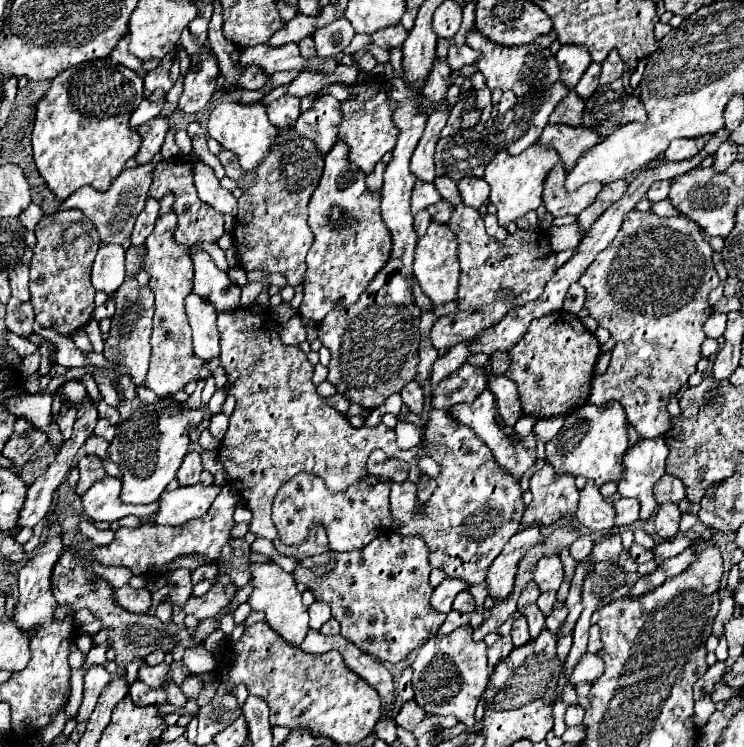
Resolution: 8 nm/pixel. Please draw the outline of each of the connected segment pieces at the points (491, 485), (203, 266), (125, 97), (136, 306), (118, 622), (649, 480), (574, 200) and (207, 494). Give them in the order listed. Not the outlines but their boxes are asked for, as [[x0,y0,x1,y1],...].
[[390,410,526,586],[192,250,240,312],[32,58,142,200],[104,274,154,386],[50,548,192,666],[618,438,668,520],[542,162,602,218],[156,484,222,526]]

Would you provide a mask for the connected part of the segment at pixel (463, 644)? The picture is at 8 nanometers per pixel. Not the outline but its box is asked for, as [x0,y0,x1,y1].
[412,626,488,730]

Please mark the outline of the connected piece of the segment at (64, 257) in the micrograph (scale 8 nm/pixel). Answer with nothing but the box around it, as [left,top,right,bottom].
[30,210,100,336]

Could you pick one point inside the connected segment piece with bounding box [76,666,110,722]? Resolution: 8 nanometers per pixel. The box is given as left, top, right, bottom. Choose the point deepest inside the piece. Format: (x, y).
(96, 678)

